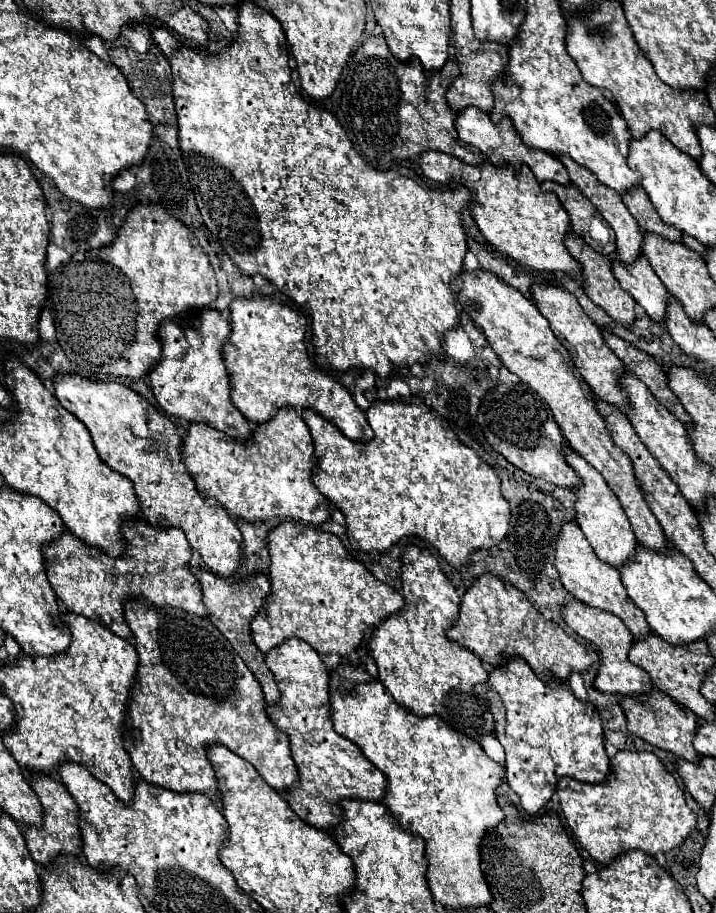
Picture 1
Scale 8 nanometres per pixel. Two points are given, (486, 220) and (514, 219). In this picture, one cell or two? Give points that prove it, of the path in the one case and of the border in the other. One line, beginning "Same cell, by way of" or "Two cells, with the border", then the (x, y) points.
Same cell, by way of (498, 220)

